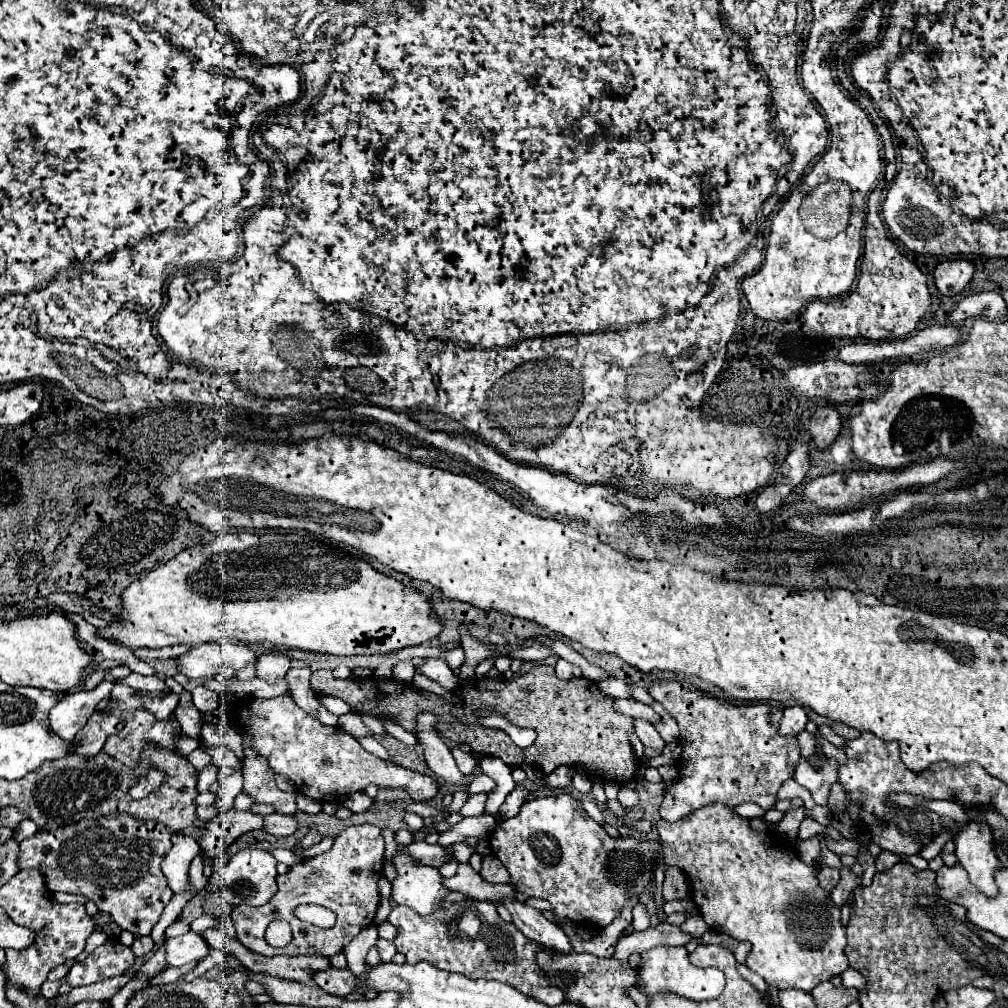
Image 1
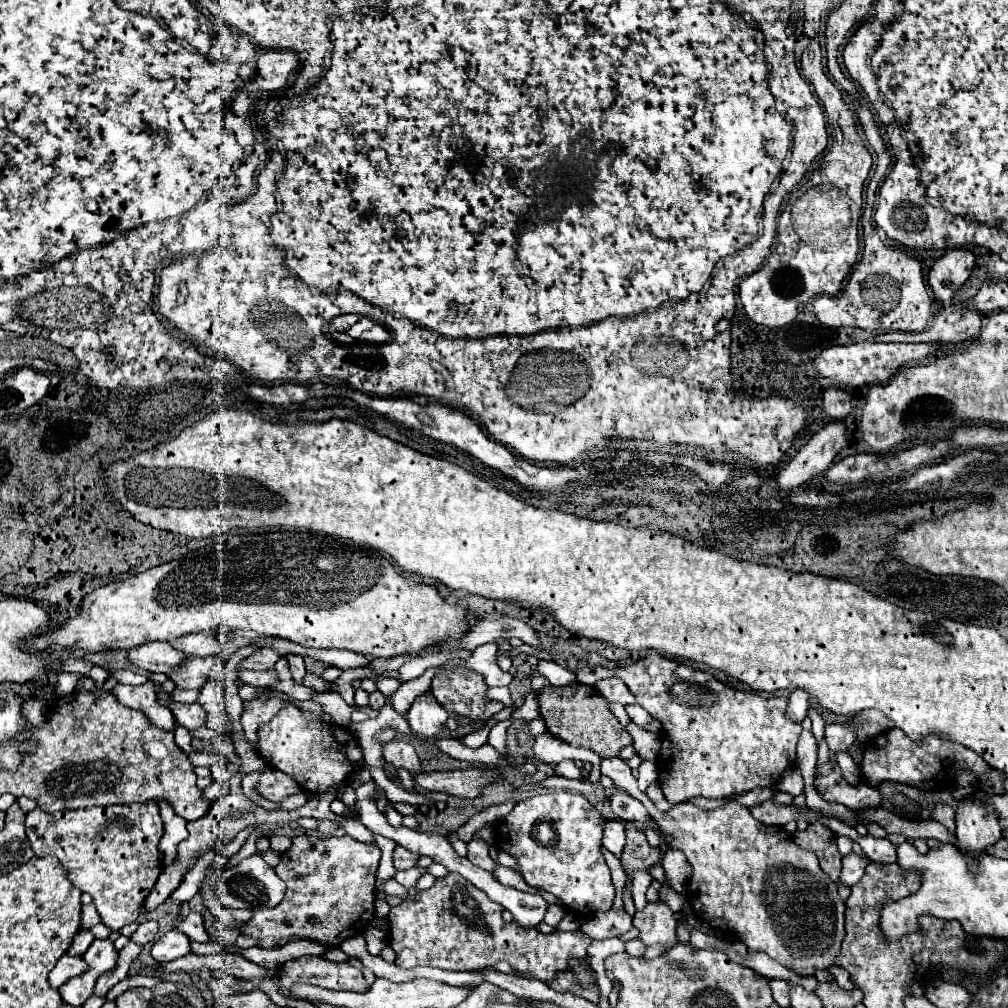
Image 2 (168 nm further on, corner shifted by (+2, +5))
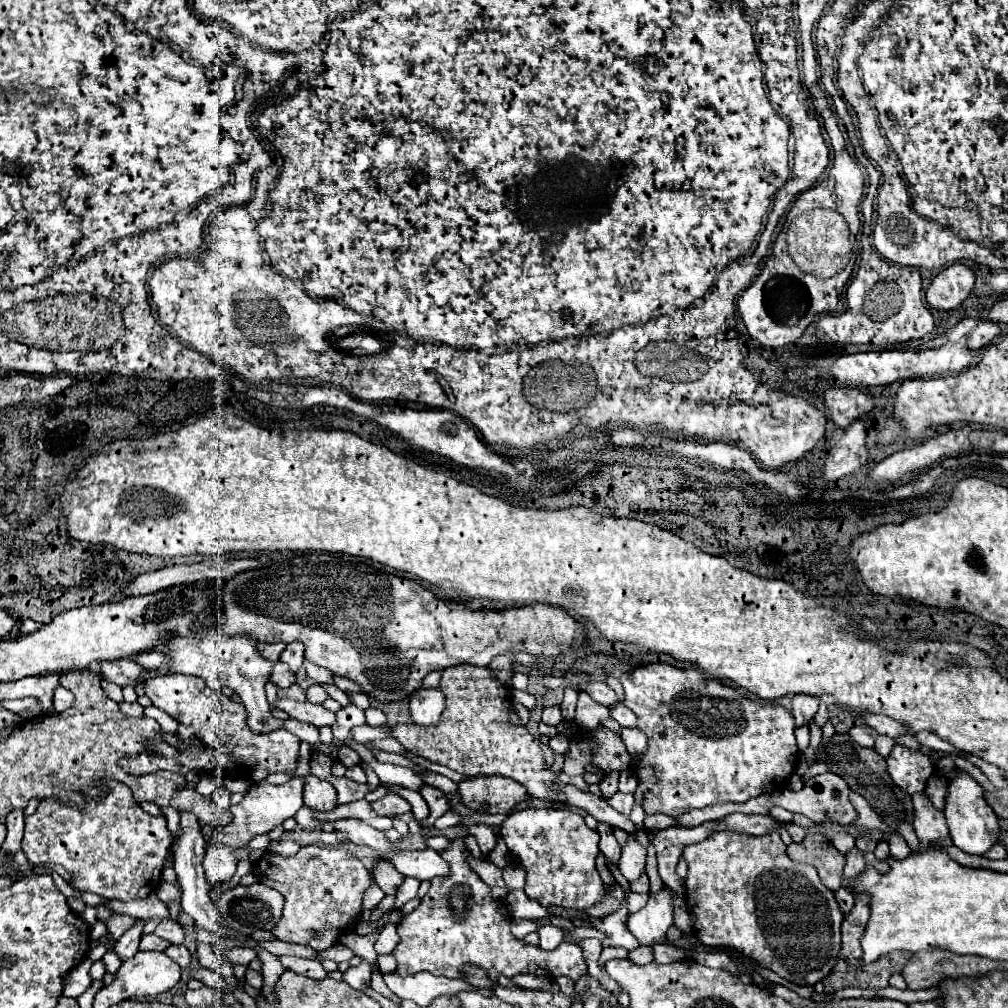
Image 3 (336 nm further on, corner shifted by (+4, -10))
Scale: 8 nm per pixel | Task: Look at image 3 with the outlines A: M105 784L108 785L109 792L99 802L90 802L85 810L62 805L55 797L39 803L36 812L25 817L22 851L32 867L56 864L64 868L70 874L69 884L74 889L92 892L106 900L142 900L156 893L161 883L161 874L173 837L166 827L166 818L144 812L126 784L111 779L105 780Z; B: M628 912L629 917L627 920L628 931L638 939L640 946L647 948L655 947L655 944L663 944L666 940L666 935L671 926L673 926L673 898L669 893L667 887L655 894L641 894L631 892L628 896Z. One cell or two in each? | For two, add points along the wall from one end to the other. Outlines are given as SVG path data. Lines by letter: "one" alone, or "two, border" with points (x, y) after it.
A: one
B: two, border (649, 894), (647, 902), (640, 909), (629, 913)

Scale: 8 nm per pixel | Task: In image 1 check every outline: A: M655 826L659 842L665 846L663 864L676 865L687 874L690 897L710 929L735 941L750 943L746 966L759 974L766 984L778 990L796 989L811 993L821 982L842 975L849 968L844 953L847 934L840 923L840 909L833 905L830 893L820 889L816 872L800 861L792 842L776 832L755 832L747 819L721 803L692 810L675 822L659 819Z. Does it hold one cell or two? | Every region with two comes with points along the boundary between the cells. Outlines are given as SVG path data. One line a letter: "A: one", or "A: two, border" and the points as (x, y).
A: one

